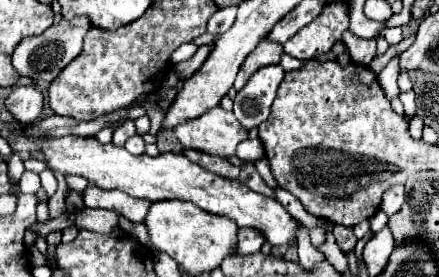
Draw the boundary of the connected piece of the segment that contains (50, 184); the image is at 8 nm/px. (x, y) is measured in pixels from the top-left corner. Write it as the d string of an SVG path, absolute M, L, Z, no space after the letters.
M46 169L46 171L40 173L40 179L42 179L42 189L44 189L44 193L46 193L48 197L52 197L52 195L56 193L56 189L58 189L58 181L56 181L54 173L52 173L50 169Z

